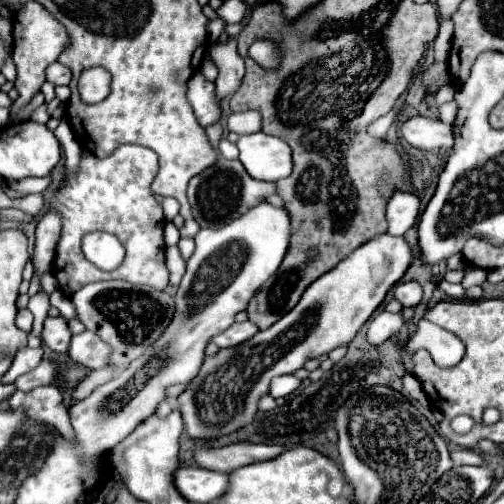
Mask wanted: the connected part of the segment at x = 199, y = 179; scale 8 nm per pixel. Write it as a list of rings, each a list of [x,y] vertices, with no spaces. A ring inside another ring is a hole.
[[[220,159],[214,167],[202,171],[200,175],[190,179],[188,185],[188,201],[192,207],[194,219],[200,227],[222,227],[228,221],[244,215],[248,209],[262,203],[268,195],[274,195],[274,183],[252,179],[240,161]]]

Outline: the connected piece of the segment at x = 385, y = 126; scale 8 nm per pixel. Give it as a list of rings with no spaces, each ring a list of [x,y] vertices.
[[[392,111],[392,113],[376,119],[376,121],[368,127],[370,135],[372,135],[374,139],[384,139],[386,133],[388,133],[388,129],[390,129],[390,125],[392,125],[392,121],[394,121],[394,117],[396,117],[396,115],[394,115],[394,111]]]

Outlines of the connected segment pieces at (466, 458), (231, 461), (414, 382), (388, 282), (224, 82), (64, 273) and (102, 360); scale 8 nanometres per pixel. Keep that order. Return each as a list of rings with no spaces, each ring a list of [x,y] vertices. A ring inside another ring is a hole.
[[[456,449],[450,455],[452,455],[452,461],[456,465],[482,465],[484,463],[484,459],[470,449]]]
[[[234,443],[228,447],[218,449],[200,449],[194,459],[198,467],[220,471],[220,473],[232,473],[244,465],[268,461],[278,457],[284,451],[284,447],[278,445],[256,445],[256,443]]]
[[[404,375],[404,379],[402,379],[402,387],[408,391],[408,395],[412,397],[412,399],[416,399],[422,407],[430,407],[430,399],[428,399],[428,395],[424,393],[424,389],[422,389],[422,383],[416,379],[416,377],[412,377],[412,375]]]
[[[378,235],[308,285],[298,305],[272,327],[258,331],[246,343],[220,349],[216,355],[206,357],[198,375],[176,399],[186,435],[210,441],[250,425],[258,413],[260,397],[270,393],[270,381],[278,375],[292,375],[308,359],[328,355],[334,347],[350,343],[410,263],[412,251],[404,237]]]
[[[230,37],[228,43],[212,45],[210,57],[218,67],[218,79],[216,79],[216,99],[222,103],[224,99],[230,99],[238,91],[238,83],[244,75],[244,59],[236,51],[236,39]]]
[[[122,145],[106,159],[98,159],[96,155],[82,157],[78,175],[64,175],[66,185],[56,189],[50,199],[50,207],[62,213],[62,233],[56,247],[52,273],[56,275],[58,287],[64,295],[70,297],[80,287],[106,279],[122,279],[134,285],[148,285],[158,291],[168,287],[168,269],[164,265],[166,245],[162,239],[164,213],[150,191],[156,171],[158,157],[152,149],[140,145]],[[92,231],[112,233],[124,245],[126,257],[118,269],[106,273],[82,257],[80,241]]]
[[[82,331],[72,335],[68,357],[76,363],[82,363],[84,367],[100,369],[110,363],[110,345],[102,343],[102,339],[92,331]]]

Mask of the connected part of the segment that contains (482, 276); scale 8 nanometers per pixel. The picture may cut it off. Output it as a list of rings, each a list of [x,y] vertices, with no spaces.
[[[468,267],[466,269],[466,275],[462,279],[462,285],[468,289],[472,285],[482,285],[486,281],[486,271],[484,269],[478,269],[478,267]]]

